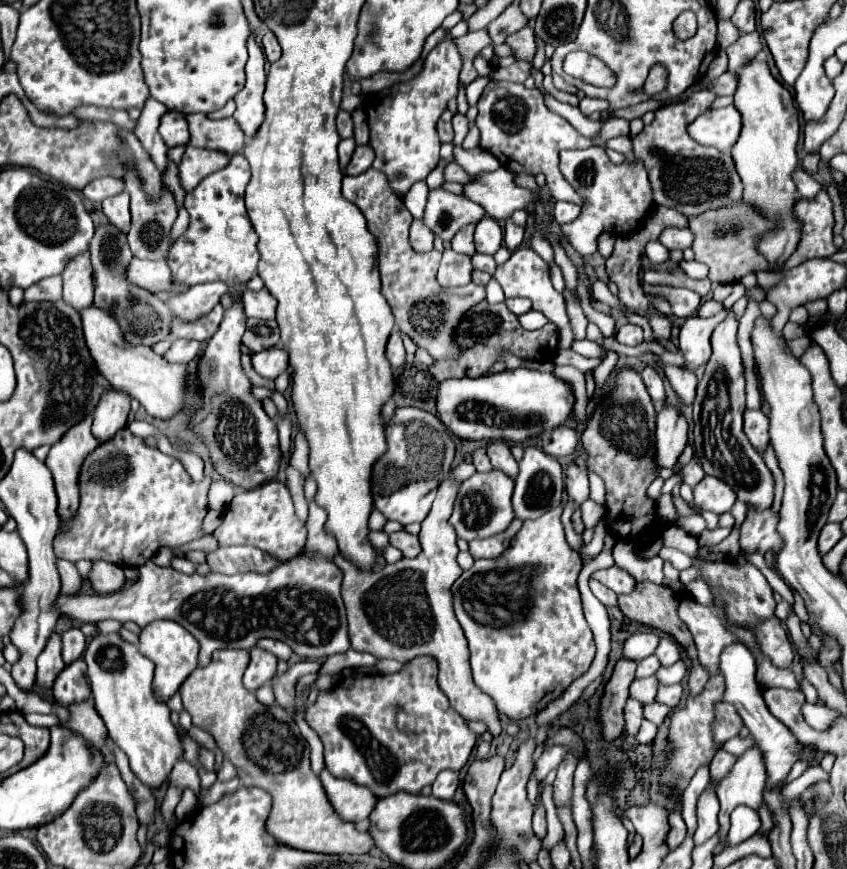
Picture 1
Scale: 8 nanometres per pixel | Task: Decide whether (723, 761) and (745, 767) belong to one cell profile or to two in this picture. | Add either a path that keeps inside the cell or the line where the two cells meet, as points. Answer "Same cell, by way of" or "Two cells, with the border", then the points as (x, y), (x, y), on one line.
Two cells, with the border (715, 787), (718, 787), (720, 782), (728, 776), (732, 766), (734, 766), (738, 759), (738, 754)

